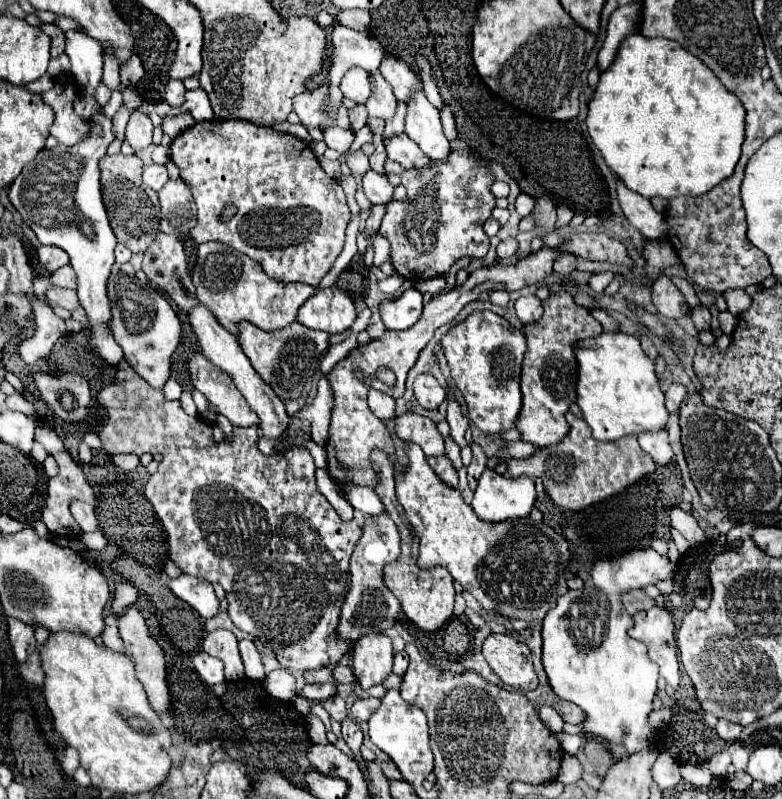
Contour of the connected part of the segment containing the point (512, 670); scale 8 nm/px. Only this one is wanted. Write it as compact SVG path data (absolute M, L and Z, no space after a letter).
M488 635L484 641L484 657L492 671L510 687L530 691L538 687L532 655L526 643L512 635Z

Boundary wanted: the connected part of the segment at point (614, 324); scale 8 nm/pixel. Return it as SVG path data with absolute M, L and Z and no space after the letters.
M594 308L590 310L592 316L602 325L603 331L616 333L619 330L618 322L610 317L603 309Z

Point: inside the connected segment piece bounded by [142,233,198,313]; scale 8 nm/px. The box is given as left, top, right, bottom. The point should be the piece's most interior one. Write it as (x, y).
(164, 263)

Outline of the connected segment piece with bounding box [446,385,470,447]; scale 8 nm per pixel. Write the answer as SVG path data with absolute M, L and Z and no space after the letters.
M448 385L448 413L446 413L446 419L448 419L448 423L450 423L450 437L460 445L460 447L466 447L468 445L468 441L464 439L464 433L466 433L466 429L468 429L468 419L462 415L462 411L460 411L460 403L456 401L456 397L454 397L454 387L452 385Z

